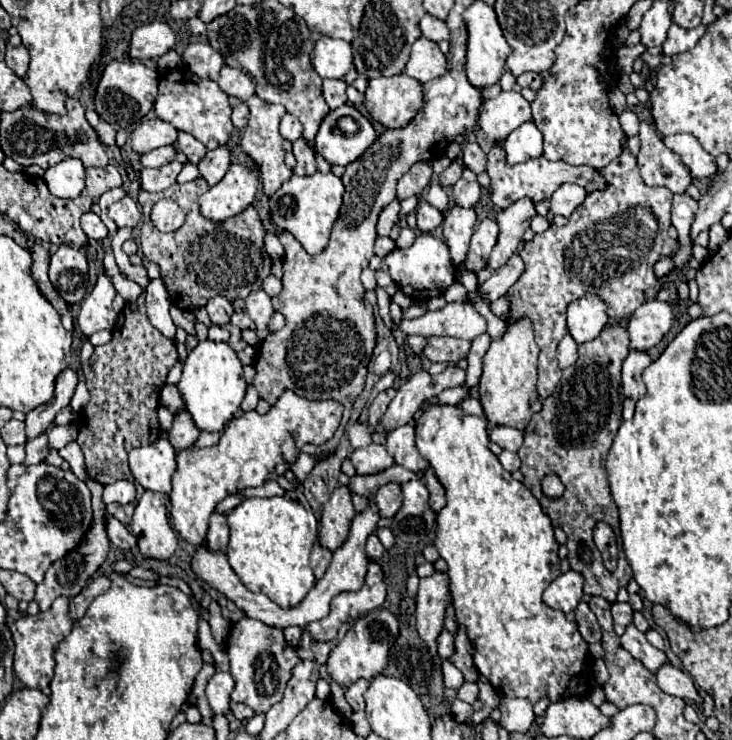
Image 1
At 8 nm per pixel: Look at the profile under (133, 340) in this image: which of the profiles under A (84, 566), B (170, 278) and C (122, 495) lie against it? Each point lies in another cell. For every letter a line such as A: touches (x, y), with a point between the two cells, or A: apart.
A: touches (96, 480)
B: apart
C: touches (118, 480)

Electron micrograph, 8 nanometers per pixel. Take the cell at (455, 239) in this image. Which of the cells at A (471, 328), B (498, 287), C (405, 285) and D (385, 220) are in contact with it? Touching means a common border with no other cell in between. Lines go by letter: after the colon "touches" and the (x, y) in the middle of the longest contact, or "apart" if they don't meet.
A: apart
B: apart
C: touches (448, 252)
D: apart

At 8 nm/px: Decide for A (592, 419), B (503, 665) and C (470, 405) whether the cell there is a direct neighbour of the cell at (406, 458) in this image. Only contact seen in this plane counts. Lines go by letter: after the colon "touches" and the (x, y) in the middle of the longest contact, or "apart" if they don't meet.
A: apart
B: touches (417, 447)
C: apart

